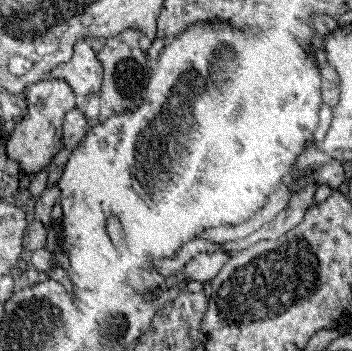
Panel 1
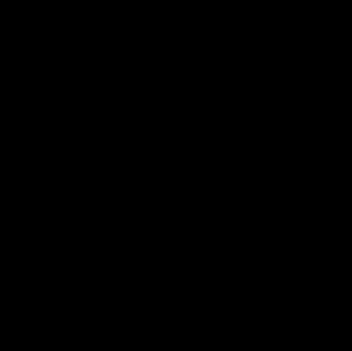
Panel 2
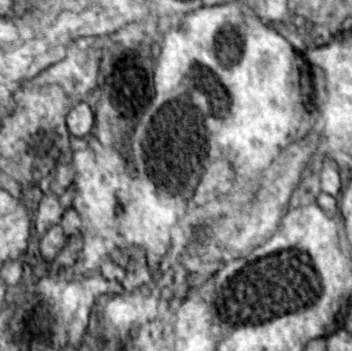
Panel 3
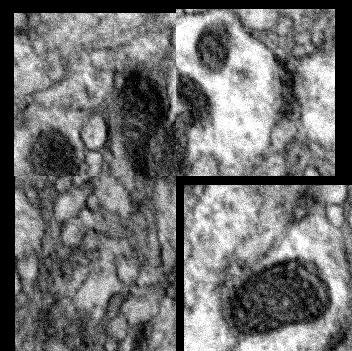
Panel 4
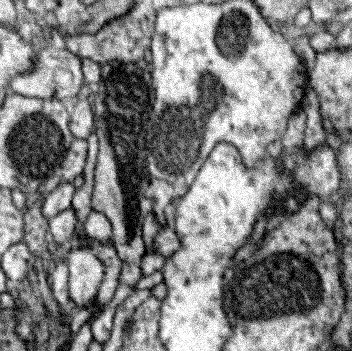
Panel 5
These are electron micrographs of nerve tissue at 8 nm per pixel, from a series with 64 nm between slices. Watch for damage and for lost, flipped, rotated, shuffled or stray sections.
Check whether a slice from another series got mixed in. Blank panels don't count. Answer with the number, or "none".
none

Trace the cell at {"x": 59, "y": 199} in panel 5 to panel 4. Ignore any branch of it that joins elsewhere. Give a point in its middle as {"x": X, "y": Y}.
{"x": 67, "y": 206}

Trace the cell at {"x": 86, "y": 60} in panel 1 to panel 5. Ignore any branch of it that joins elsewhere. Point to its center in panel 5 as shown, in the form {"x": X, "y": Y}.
{"x": 58, "y": 75}

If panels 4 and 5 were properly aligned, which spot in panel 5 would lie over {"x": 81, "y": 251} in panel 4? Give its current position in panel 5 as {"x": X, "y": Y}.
{"x": 66, "y": 252}

